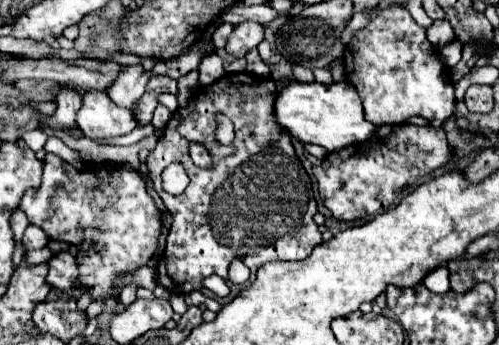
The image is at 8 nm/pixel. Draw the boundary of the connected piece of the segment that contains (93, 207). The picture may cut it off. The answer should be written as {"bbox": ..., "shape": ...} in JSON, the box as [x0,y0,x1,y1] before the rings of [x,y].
{"bbox":[19,154,161,300],"shape":[[[47,154],[41,186],[37,190],[27,190],[21,198],[19,208],[27,214],[29,222],[43,228],[51,240],[65,240],[77,246],[79,254],[89,254],[91,248],[93,254],[99,254],[99,272],[81,272],[79,280],[75,282],[77,286],[81,286],[81,290],[89,290],[89,294],[93,294],[91,298],[95,300],[119,300],[119,290],[115,290],[119,278],[145,266],[157,250],[161,212],[155,208],[151,196],[145,192],[145,182],[141,174],[133,170],[129,164],[97,164],[85,170],[77,170],[61,158],[57,158],[55,162],[53,154]]]}

